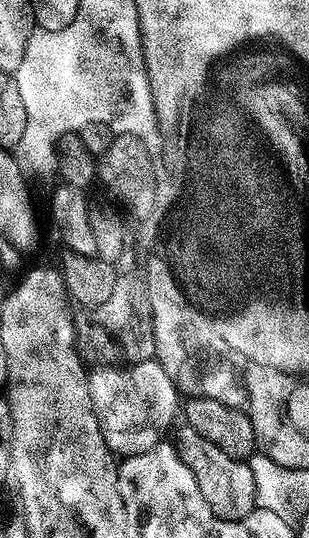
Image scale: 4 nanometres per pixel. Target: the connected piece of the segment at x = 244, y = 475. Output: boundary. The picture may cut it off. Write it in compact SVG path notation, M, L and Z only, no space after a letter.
M185 426L183 430L180 443L178 442L180 459L186 469L194 473L194 481L198 481L198 493L202 493L206 505L210 505L210 509L219 519L245 519L257 506L254 479L247 462L231 459L229 455L222 453L222 449L198 437L192 427Z

